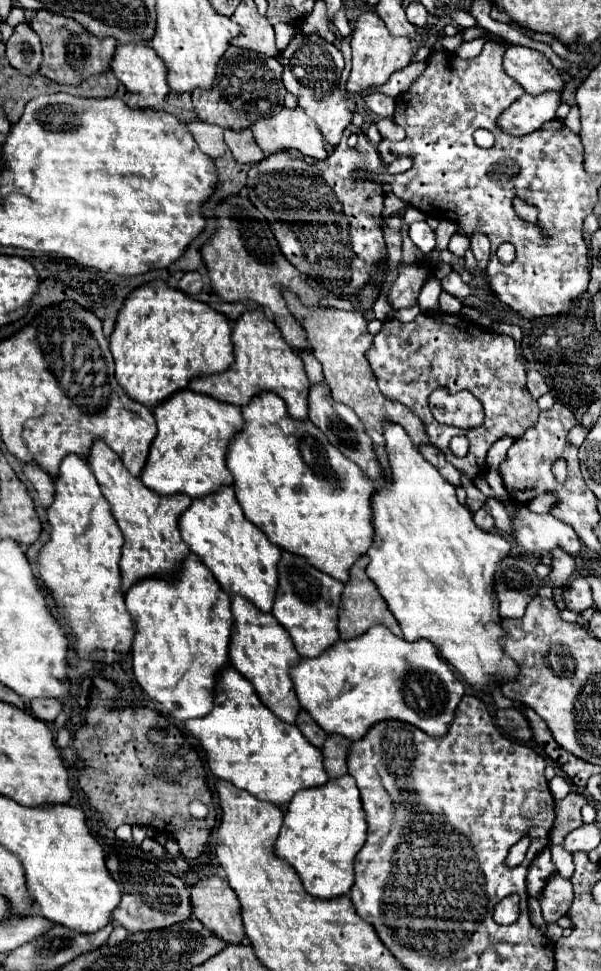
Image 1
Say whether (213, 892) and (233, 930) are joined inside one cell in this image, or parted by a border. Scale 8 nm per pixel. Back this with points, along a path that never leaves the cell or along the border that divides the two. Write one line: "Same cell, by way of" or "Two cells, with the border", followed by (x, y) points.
Same cell, by way of (224, 908)

